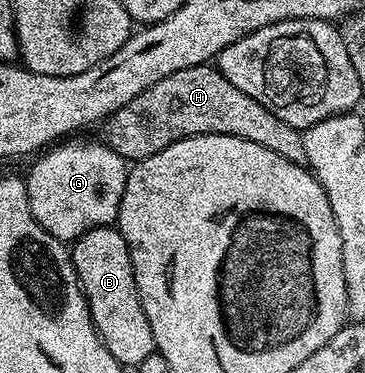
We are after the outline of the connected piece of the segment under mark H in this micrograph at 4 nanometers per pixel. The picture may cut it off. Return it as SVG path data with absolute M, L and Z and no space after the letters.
M203 64L191 66L189 69L178 70L171 73L162 81L157 81L144 93L139 93L128 105L114 112L106 122L108 146L114 148L124 159L138 162L140 159L147 159L153 153L157 153L179 140L195 136L195 131L205 134L227 134L237 136L261 146L271 149L277 153L286 154L289 146L293 144L293 131L287 123L276 117L275 113L263 107L256 99L249 97L224 77L223 72L216 66Z

